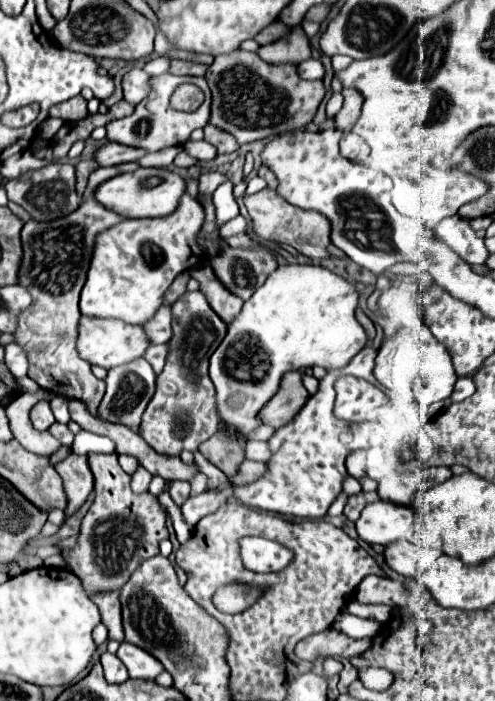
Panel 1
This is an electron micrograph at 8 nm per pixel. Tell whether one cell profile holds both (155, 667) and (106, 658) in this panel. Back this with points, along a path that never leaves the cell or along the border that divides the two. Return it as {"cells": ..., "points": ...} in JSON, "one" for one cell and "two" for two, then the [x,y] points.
{"cells":"two","points":[[116,654],[116,656],[118,656],[118,658],[123,662],[123,665],[126,666],[129,678]]}

